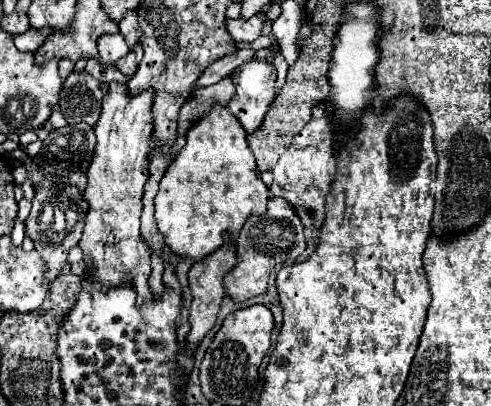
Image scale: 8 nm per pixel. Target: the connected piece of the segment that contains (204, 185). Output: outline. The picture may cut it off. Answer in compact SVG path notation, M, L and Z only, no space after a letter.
M212 107L212 113L206 115L202 121L198 121L188 133L186 133L186 145L174 159L174 163L166 169L160 191L154 197L156 207L156 223L158 233L164 237L164 243L170 247L172 255L176 259L190 259L198 261L206 255L214 253L218 247L224 245L224 239L230 233L230 243L236 245L238 231L246 223L250 215L258 215L266 211L266 203L270 199L270 191L260 179L260 171L256 167L256 159L246 143L246 131L238 123L238 119L226 109L226 107Z

